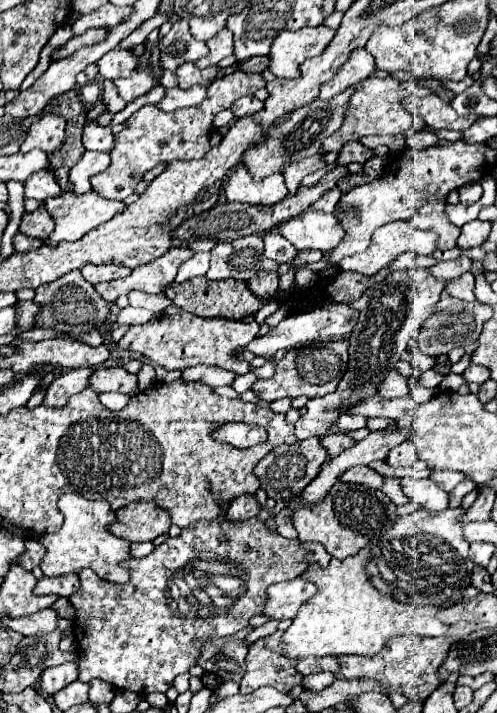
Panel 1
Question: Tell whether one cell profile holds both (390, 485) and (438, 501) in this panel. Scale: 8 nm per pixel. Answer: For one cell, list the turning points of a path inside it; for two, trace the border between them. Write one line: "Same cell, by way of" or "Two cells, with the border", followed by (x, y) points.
Two cells, with the border (401, 479), (402, 490), (404, 491), (406, 498), (409, 500), (409, 503)

